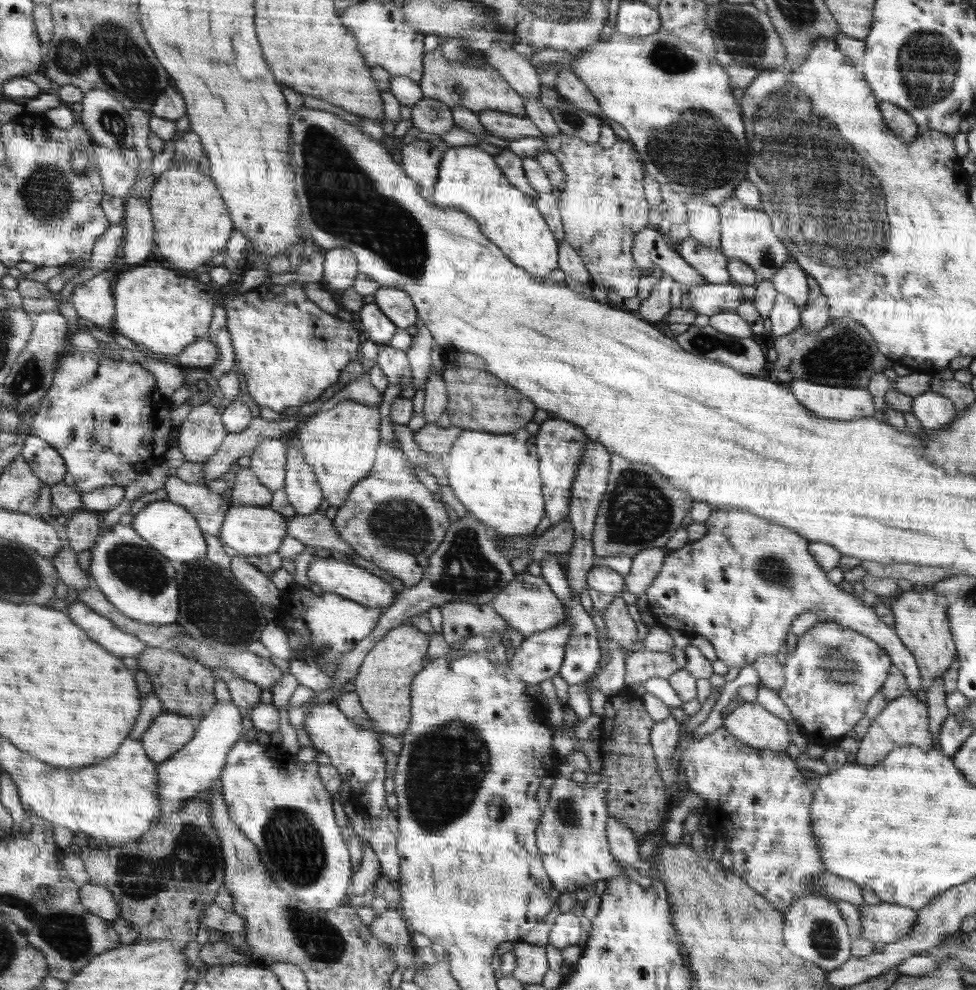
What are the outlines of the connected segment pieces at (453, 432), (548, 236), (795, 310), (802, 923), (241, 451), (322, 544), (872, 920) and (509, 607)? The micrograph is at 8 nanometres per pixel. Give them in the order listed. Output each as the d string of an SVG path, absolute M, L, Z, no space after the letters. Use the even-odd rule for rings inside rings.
M434 422L424 425L421 430L414 432L414 441L420 446L424 454L442 457L450 452L462 433L462 428L454 425L450 428L442 428Z
M478 144L450 147L444 153L440 164L440 178L432 198L440 207L456 207L474 217L482 232L497 244L522 268L534 277L546 277L560 262L560 244L553 232L548 230L548 222L542 216L537 202L521 189L510 183L498 167L494 158L480 150Z
M777 293L769 318L772 322L771 336L777 338L789 335L801 324L801 310L792 298Z
M804 896L790 904L789 912L784 914L784 938L786 945L803 960L812 962L828 971L841 968L851 956L851 941L848 922L830 899L820 896Z
M259 416L254 418L246 431L229 433L219 454L205 464L206 484L223 479L225 474L244 463L253 454L255 447L265 439L285 438L286 432L294 429L299 422L298 418L268 421Z
M314 512L308 516L286 517L286 536L317 549L326 548L344 554L356 554L354 548L340 537L336 527L325 514Z
M867 900L860 908L860 939L889 944L904 938L913 928L917 912L902 905Z
M527 570L516 573L515 581L507 584L490 604L506 622L525 636L556 628L565 620L565 607L556 598L556 593L552 592L542 576L533 576Z

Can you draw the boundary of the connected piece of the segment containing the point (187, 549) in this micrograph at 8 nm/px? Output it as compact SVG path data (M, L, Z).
M160 500L147 505L134 520L134 528L154 547L170 557L176 564L209 558L209 544L198 517L186 506L170 500Z

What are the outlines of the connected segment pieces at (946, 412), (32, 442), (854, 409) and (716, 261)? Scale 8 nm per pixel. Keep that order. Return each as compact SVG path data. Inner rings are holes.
M930 390L913 397L911 412L920 420L924 430L930 432L948 429L960 414L949 397Z
M37 435L30 436L26 440L23 456L45 484L56 485L66 480L69 466L65 457L48 440Z
M794 380L790 390L806 408L818 416L836 420L872 417L874 398L866 388L844 388L838 385L814 384L808 380Z
M694 237L680 241L676 251L706 282L712 284L731 284L728 257L720 249L703 245Z

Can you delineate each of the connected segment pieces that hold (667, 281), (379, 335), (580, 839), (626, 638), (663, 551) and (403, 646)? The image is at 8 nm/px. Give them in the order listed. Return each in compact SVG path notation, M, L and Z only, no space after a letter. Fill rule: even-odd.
M662 274L658 283L655 284L648 298L641 301L637 310L644 320L656 322L666 318L670 312L672 290L677 288L676 281L670 274Z
M375 302L365 304L356 315L356 321L368 332L369 340L378 345L388 345L396 334L397 325Z
M555 775L554 784L549 788L550 799L542 813L540 826L537 827L537 846L544 857L544 866L554 888L563 892L574 892L584 884L592 884L596 880L625 876L624 867L612 858L608 850L609 840L606 840L606 824L609 822L609 804L606 803L608 779L602 778L594 786L575 782L570 776Z
M617 595L608 608L604 608L602 619L606 623L606 634L619 642L626 650L644 649L644 642L638 641L637 624L628 613L627 604L621 596ZM638 641L638 646L636 642Z
M665 547L641 550L633 556L630 573L624 576L624 590L636 597L645 593L661 573L668 551Z
M405 623L390 630L364 657L351 688L358 695L361 708L384 734L400 735L409 728L411 719L411 684L414 676L424 669L428 650L426 633Z

